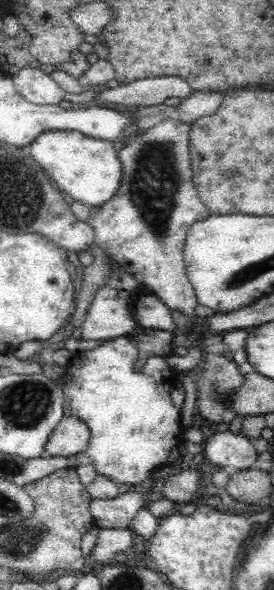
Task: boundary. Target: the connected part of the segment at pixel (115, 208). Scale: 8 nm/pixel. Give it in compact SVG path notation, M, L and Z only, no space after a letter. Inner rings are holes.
M166 118L149 129L139 131L117 148L119 162L122 163L122 182L109 201L92 207L87 220L94 229L94 244L101 247L125 271L132 273L146 292L155 294L169 309L185 311L189 317L193 317L193 307L197 305L198 299L187 275L184 243L192 225L212 214L193 183L191 126L183 121Z

